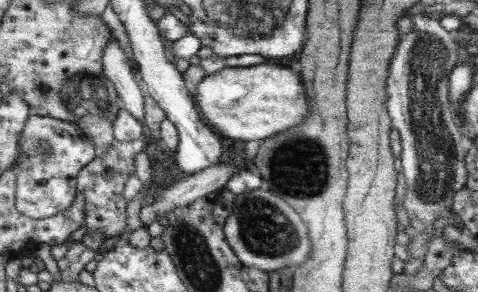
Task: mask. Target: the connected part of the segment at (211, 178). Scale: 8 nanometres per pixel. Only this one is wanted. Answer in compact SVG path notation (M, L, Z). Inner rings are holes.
M216 164L205 167L200 172L186 176L178 181L172 189L168 189L162 197L147 202L147 206L141 208L140 219L145 228L152 225L154 217L166 219L167 215L174 211L175 207L182 207L194 202L196 198L203 198L211 193L216 193L224 188L234 171L240 168L228 164Z

